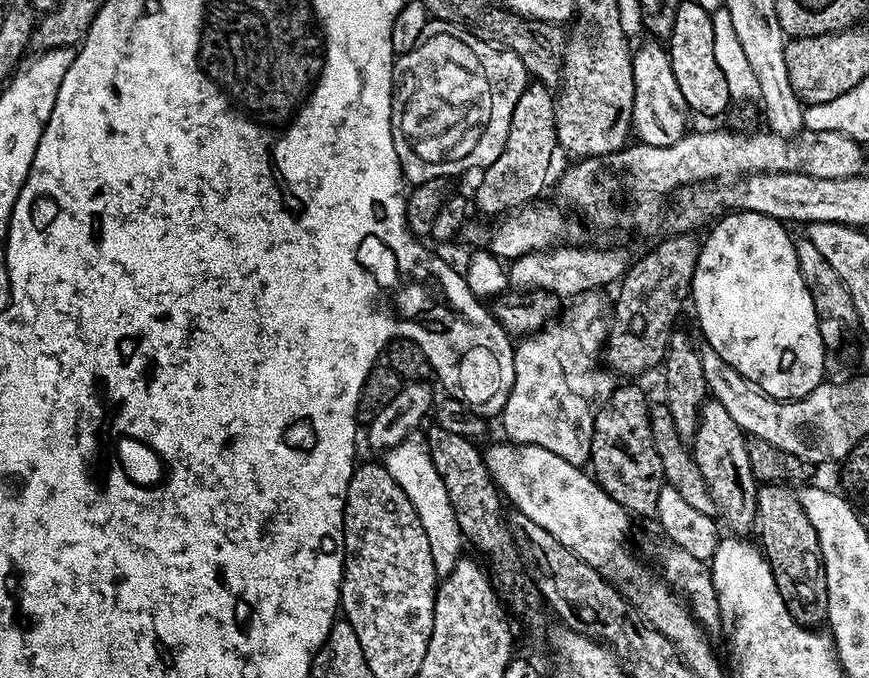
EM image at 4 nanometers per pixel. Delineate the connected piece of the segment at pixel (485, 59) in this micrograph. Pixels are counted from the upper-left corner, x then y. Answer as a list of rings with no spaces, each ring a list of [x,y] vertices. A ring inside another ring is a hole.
[[[453,27],[451,32],[453,44],[468,52],[474,62],[475,71],[486,74],[486,78],[488,78],[488,82],[490,82],[490,86],[494,90],[494,100],[490,104],[492,106],[492,118],[490,118],[488,134],[484,134],[484,138],[480,140],[478,148],[468,158],[464,158],[462,162],[450,162],[450,168],[448,168],[448,166],[430,166],[430,164],[422,162],[420,158],[416,158],[414,152],[410,150],[410,146],[404,142],[404,138],[400,134],[400,124],[392,124],[394,150],[398,154],[400,170],[405,181],[412,186],[422,182],[430,182],[431,180],[456,178],[459,174],[466,173],[472,168],[483,170],[494,163],[498,158],[498,154],[502,154],[502,150],[506,146],[506,134],[510,134],[510,118],[514,114],[514,106],[518,106],[518,98],[522,98],[524,89],[529,87],[530,84],[526,66],[522,66],[522,58],[518,58],[516,52],[505,52],[502,48],[490,46],[486,42],[479,40],[474,34],[467,32],[465,28]]]

